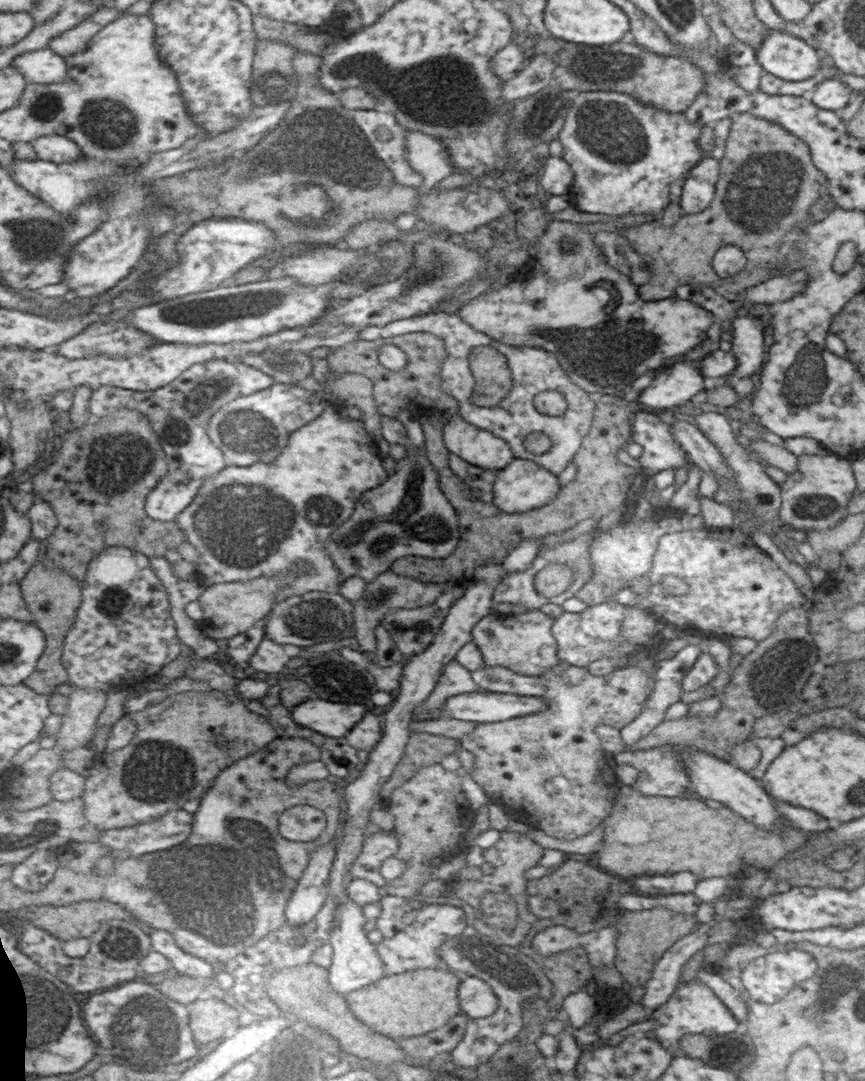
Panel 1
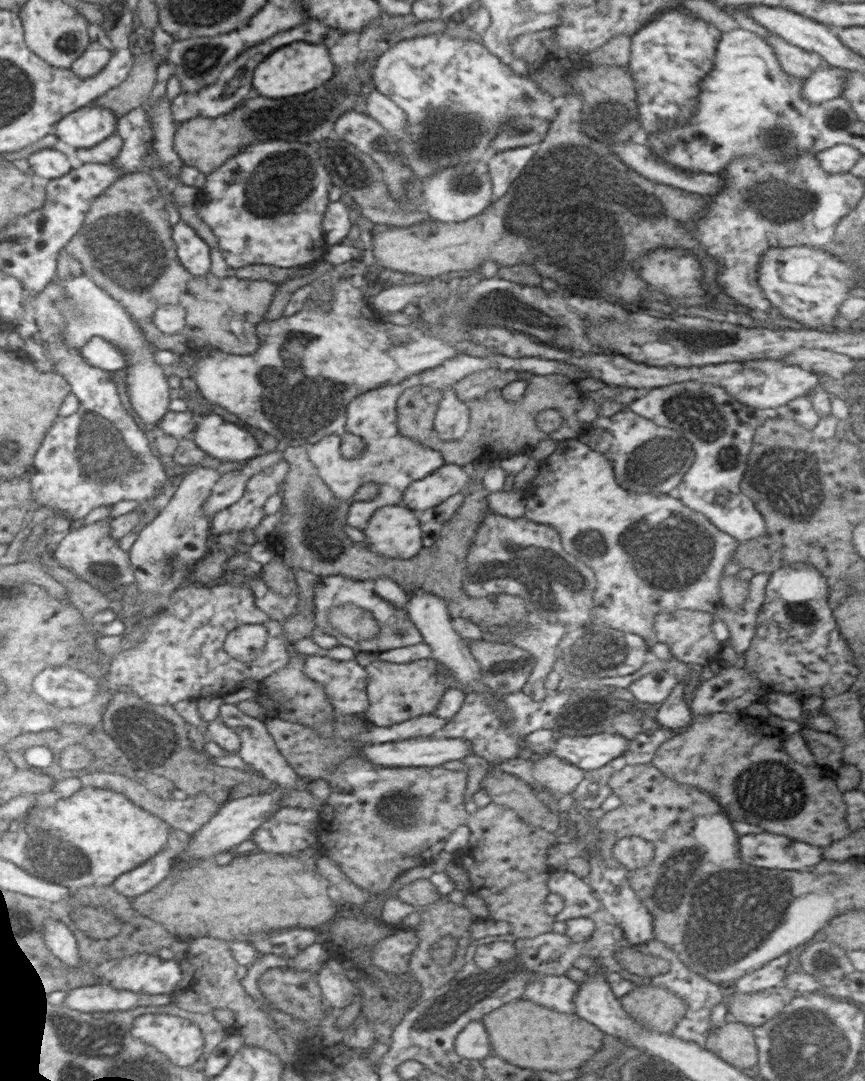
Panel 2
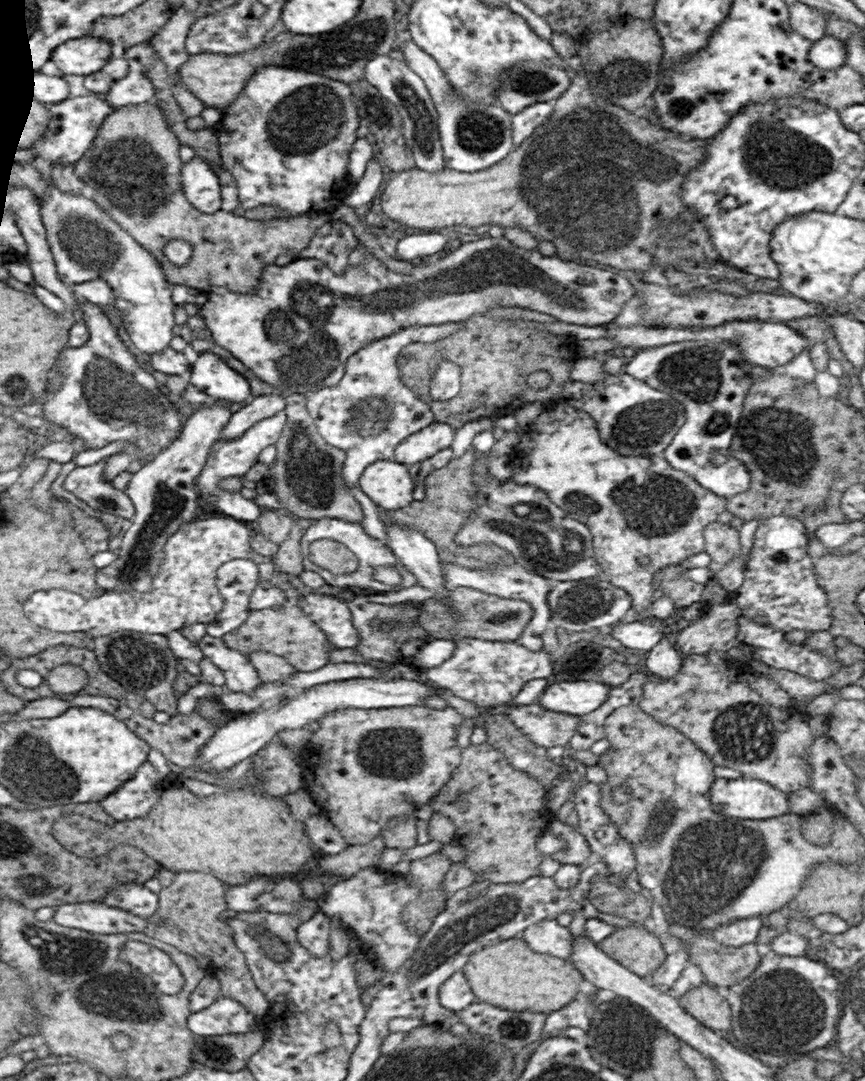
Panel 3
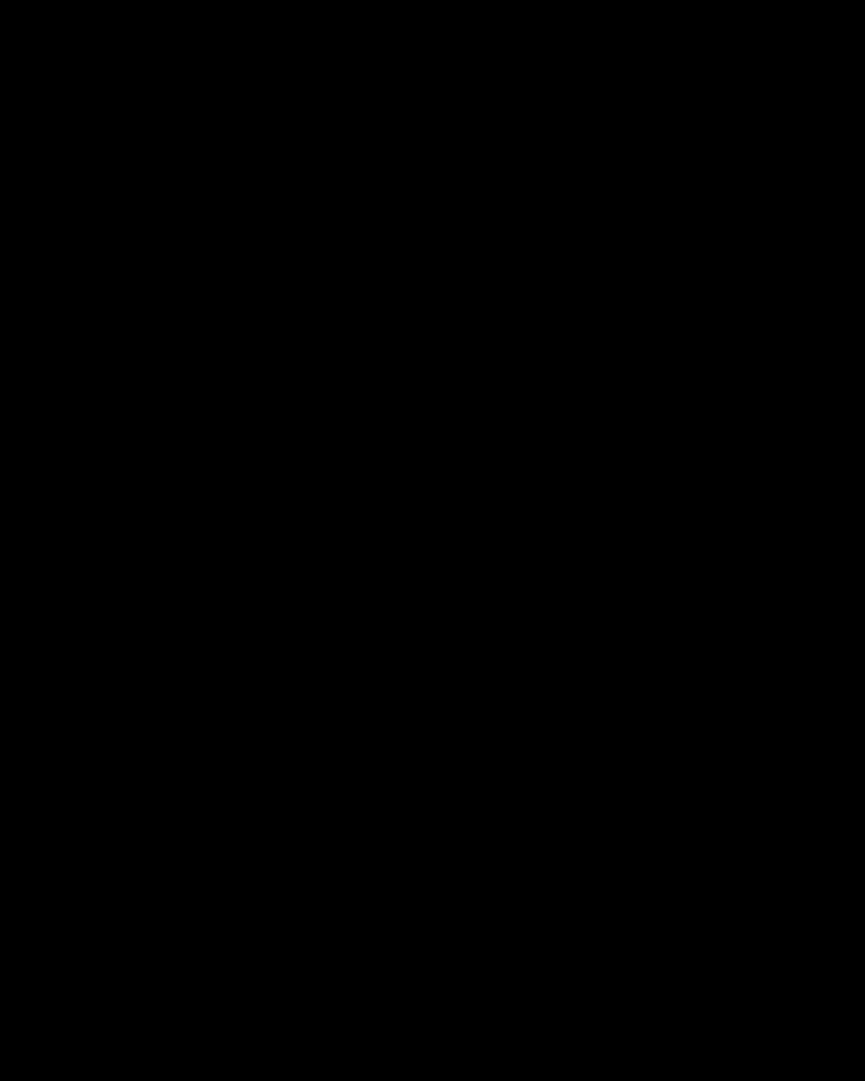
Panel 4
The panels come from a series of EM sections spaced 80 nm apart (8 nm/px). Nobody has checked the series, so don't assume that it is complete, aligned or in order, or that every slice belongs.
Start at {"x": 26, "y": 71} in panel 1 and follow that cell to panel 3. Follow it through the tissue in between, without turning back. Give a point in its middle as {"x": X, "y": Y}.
{"x": 829, "y": 53}

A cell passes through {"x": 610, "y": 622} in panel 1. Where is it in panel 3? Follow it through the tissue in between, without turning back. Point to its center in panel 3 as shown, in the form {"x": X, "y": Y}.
{"x": 328, "y": 613}

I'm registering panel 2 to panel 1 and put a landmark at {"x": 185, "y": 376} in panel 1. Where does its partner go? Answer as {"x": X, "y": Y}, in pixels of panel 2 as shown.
{"x": 717, "y": 399}

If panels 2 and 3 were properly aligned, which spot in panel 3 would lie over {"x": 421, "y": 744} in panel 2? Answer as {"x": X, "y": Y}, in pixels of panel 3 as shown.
{"x": 409, "y": 684}

